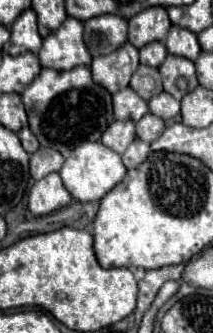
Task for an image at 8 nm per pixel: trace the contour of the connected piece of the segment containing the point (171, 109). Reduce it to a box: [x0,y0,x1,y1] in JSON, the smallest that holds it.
[149,93,179,119]

